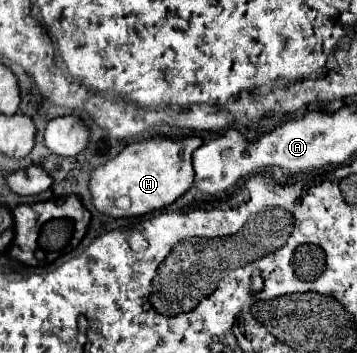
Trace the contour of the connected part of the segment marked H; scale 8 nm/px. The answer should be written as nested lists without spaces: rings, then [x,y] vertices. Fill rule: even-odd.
[[[156,136],[152,140],[132,142],[128,144],[116,158],[108,160],[104,166],[96,168],[90,178],[90,192],[94,198],[94,206],[108,216],[142,216],[152,210],[160,210],[180,198],[194,182],[192,168],[192,152],[202,146],[200,136],[190,138],[164,138]],[[120,196],[130,196],[128,208],[118,208],[116,200]]]

